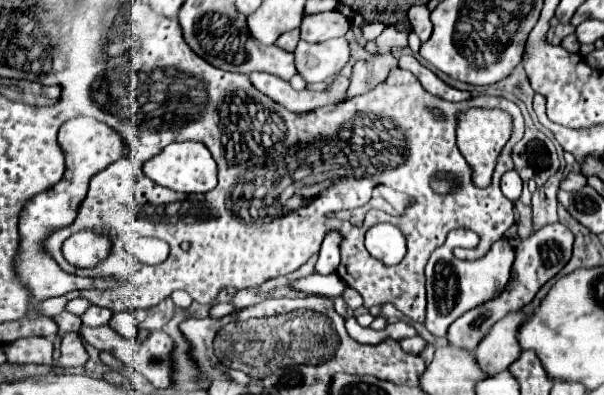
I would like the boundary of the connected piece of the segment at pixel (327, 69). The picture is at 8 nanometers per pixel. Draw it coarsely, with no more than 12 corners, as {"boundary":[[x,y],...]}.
{"boundary":[[298,41],[298,75],[306,83],[332,79],[350,59],[348,41]]}

